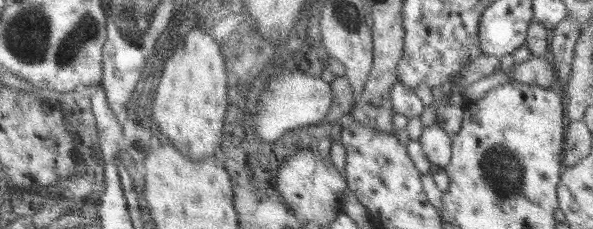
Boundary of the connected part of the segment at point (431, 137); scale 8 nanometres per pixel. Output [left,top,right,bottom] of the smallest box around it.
[418,124,452,169]

